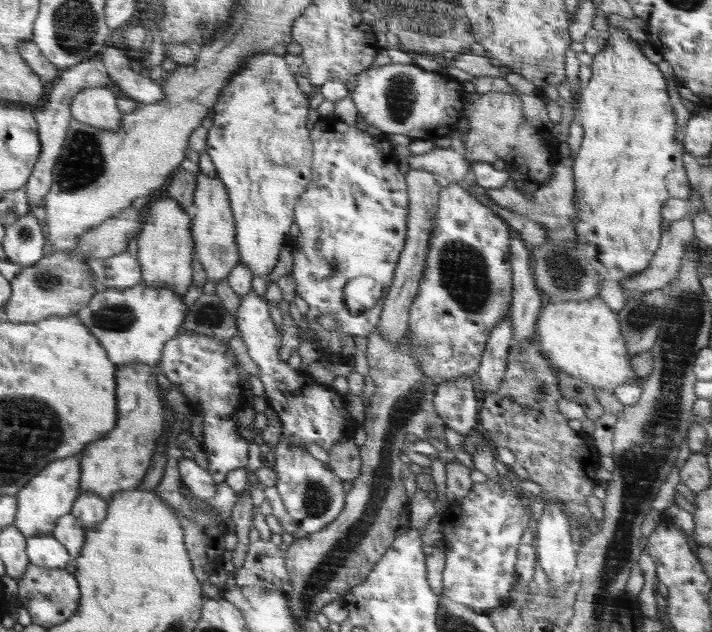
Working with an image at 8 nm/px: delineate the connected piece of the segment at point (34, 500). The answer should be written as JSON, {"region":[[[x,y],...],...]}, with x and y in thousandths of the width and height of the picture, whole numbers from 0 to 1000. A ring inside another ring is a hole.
{"region":[[[111,722],[87,725],[84,731],[73,731],[67,744],[49,750],[39,769],[27,780],[27,812],[21,831],[39,851],[53,847],[67,847],[76,842],[77,832],[104,804],[112,782],[115,739]]]}

